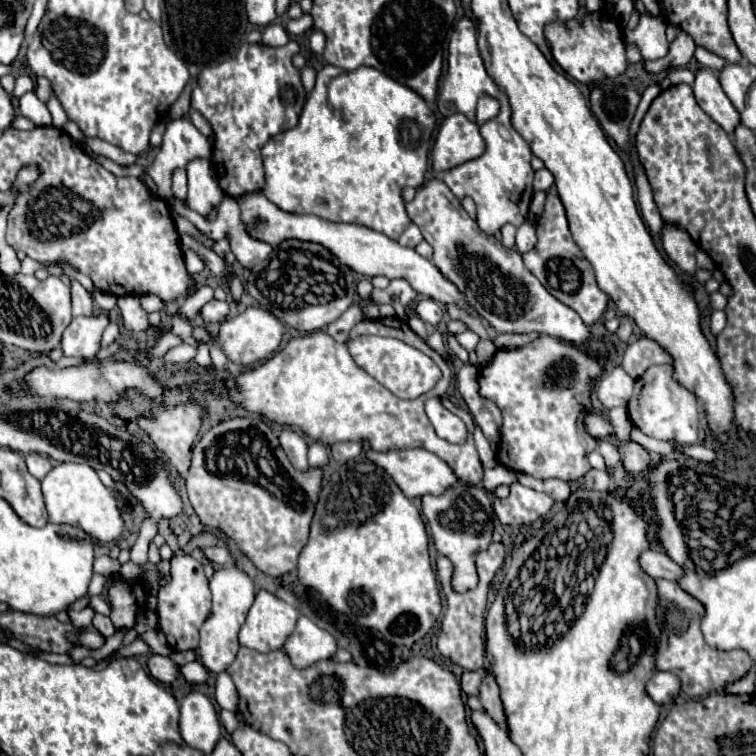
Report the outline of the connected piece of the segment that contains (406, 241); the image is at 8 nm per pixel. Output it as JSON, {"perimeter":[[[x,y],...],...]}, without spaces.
{"perimeter":[[[412,223],[402,235],[400,235],[400,239],[398,239],[398,243],[400,245],[408,245],[408,247],[416,247],[420,241],[422,241],[424,237],[422,237],[422,233],[420,233],[420,229]]]}

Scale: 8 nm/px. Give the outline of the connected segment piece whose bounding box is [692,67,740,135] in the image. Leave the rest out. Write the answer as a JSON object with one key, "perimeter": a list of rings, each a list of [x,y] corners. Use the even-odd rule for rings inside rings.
{"perimeter":[[[700,67],[696,71],[696,79],[694,79],[694,97],[698,101],[698,105],[726,131],[732,135],[734,127],[740,123],[740,113],[736,111],[736,107],[732,105],[732,101],[728,99],[728,95],[724,93],[724,89],[720,87],[720,79],[718,75],[708,69],[708,67]]]}

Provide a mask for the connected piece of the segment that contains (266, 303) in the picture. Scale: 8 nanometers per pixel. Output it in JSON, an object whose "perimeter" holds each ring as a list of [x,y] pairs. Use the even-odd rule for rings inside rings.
{"perimeter":[[[286,239],[272,249],[268,259],[250,269],[246,291],[286,327],[310,333],[326,327],[352,305],[356,281],[354,271],[340,263],[340,259],[336,259],[324,245]]]}

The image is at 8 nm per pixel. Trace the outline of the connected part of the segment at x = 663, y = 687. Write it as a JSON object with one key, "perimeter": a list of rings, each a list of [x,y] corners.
{"perimeter":[[[666,671],[654,673],[652,679],[646,683],[646,693],[658,705],[672,703],[674,697],[680,693],[680,681],[678,681],[678,677],[674,673],[666,673]]]}

